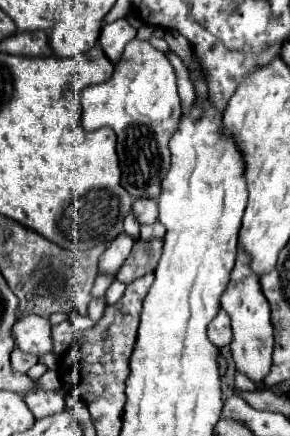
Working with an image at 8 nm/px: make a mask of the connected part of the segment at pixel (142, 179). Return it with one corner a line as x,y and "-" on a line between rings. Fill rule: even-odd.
134,39
126,45
120,63
114,67
112,79
82,91
82,125
86,131
112,127
118,135
118,159
122,171
122,187
134,197
158,199
160,183
170,167
168,141
178,129
182,115
176,87
176,73
166,55
148,41

